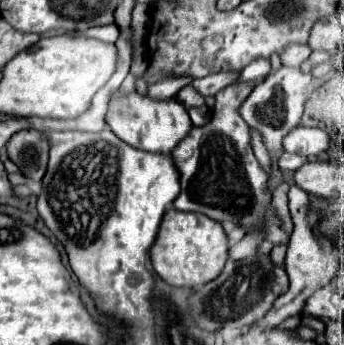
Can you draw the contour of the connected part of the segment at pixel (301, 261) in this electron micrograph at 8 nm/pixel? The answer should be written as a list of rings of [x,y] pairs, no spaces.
[[[291,186],[291,190],[289,190],[289,210],[291,210],[291,218],[293,218],[293,224],[295,224],[291,240],[289,240],[287,256],[285,256],[285,270],[287,270],[287,276],[289,276],[289,290],[281,298],[277,298],[271,312],[263,320],[259,320],[261,326],[279,326],[285,318],[303,312],[303,306],[305,306],[307,298],[319,288],[319,284],[323,280],[321,272],[325,272],[325,268],[327,268],[327,256],[325,256],[323,248],[319,246],[317,238],[313,236],[311,228],[307,226],[307,192],[303,192],[297,186]]]

